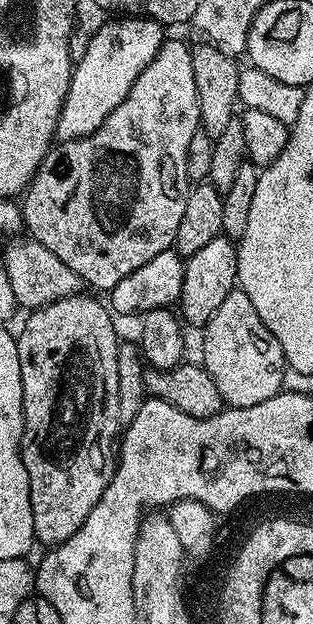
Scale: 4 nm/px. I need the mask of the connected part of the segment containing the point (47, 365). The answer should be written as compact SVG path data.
M77 293L62 301L54 301L45 307L37 307L24 323L24 328L16 335L18 345L18 365L22 369L22 405L24 406L24 436L20 442L20 456L26 465L26 473L30 477L30 509L34 513L34 533L37 540L44 545L55 545L74 537L78 529L82 529L82 521L90 517L90 509L98 505L102 493L106 493L106 485L116 472L117 452L114 448L122 431L120 414L118 413L118 349L121 340L116 339L116 323L113 312L98 300L91 299L85 293Z

